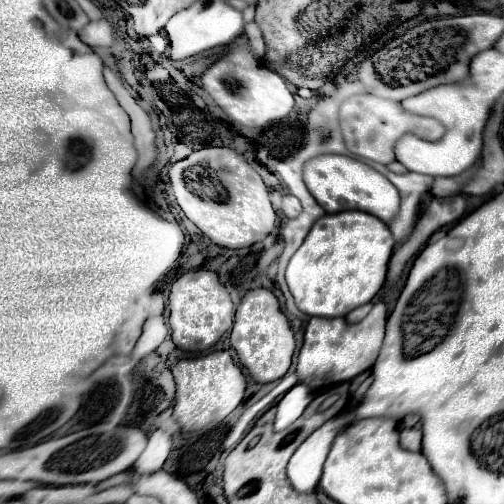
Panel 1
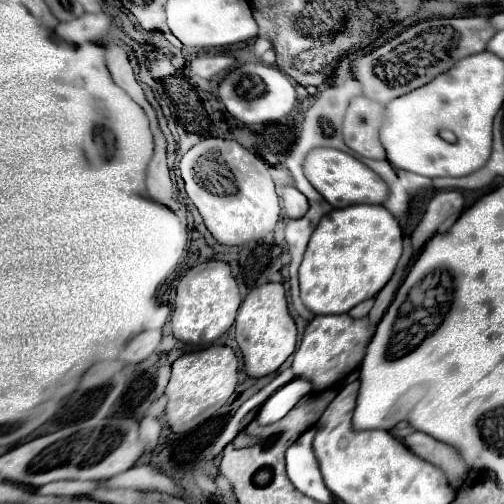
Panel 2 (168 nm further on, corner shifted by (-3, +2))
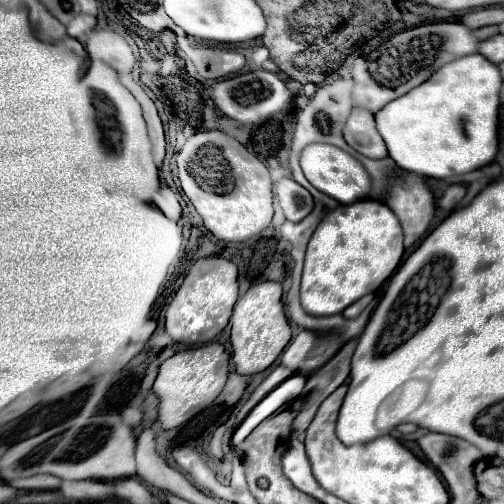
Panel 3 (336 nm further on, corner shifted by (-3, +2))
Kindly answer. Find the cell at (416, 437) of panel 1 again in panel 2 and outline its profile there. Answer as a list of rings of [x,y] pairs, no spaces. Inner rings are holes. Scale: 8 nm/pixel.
[[[420,431],[408,435],[406,445],[424,461],[430,461],[432,465],[440,467],[448,475],[448,481],[454,489],[458,489],[462,485],[464,475],[466,475],[466,463],[454,447],[440,443],[434,437],[420,433]]]

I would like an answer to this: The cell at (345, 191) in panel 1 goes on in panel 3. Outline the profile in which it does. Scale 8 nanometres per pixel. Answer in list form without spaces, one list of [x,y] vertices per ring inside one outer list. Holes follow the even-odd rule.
[[[312,143],[302,151],[302,159],[300,159],[302,171],[306,175],[306,179],[322,193],[326,193],[328,197],[336,199],[342,205],[348,203],[356,203],[360,199],[368,199],[370,189],[372,189],[372,179],[368,175],[368,171],[362,167],[362,163],[358,159],[354,159],[350,153],[328,145],[328,143]]]

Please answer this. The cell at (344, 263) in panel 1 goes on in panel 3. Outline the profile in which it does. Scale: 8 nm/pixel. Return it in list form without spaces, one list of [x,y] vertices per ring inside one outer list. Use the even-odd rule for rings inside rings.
[[[364,199],[326,213],[316,227],[304,261],[300,301],[310,315],[336,315],[378,287],[396,271],[404,253],[402,227],[380,201]]]

